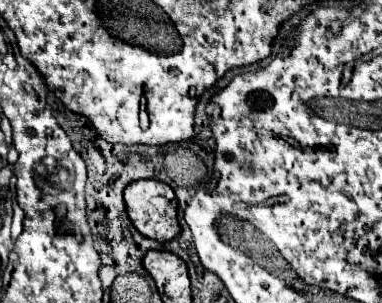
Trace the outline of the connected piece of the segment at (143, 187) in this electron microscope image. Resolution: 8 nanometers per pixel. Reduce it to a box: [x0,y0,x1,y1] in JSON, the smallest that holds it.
[125,180,181,242]

